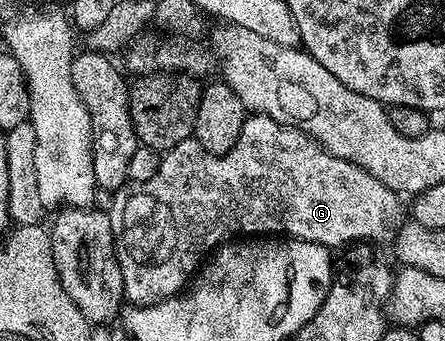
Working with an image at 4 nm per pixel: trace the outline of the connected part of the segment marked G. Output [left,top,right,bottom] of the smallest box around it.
[108,113,404,306]

